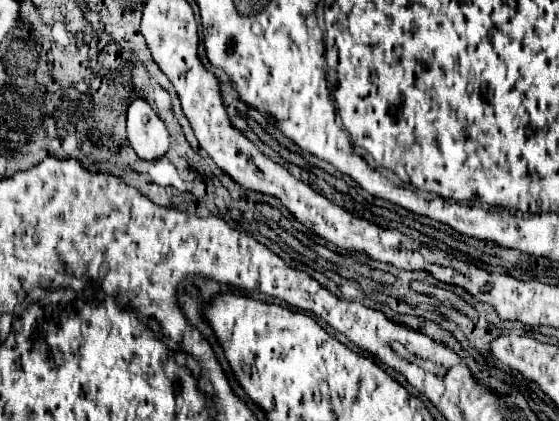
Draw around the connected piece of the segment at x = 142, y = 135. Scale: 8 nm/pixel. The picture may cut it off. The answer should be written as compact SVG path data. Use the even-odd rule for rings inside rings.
M138 98L128 108L128 140L142 160L158 160L170 150L170 134L152 106Z

